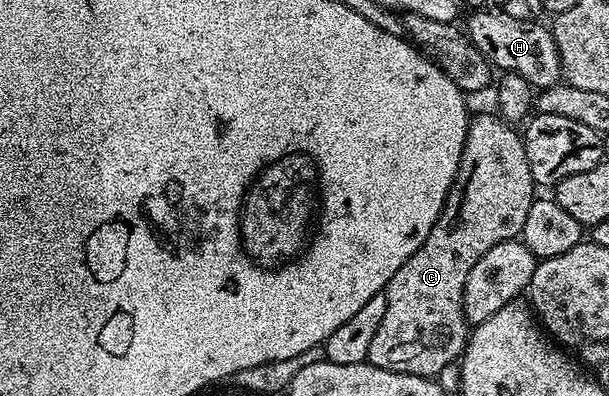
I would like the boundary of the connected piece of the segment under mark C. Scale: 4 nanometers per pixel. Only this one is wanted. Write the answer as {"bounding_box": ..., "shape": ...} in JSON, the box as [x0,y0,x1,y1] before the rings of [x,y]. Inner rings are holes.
{"bounding_box":[368,112,535,378],"shape":[[[490,112],[482,116],[474,115],[470,119],[457,177],[435,226],[431,226],[431,234],[427,234],[427,242],[423,242],[423,246],[419,246],[419,250],[415,250],[415,254],[411,254],[411,258],[407,258],[407,262],[395,270],[395,278],[391,278],[385,287],[383,295],[387,311],[383,313],[383,322],[371,342],[368,359],[368,363],[383,370],[437,378],[448,364],[456,365],[469,343],[471,331],[463,310],[463,286],[467,286],[467,274],[471,274],[471,266],[475,266],[475,262],[479,262],[479,258],[483,258],[491,246],[499,246],[499,242],[515,240],[521,235],[527,212],[535,199],[535,185],[531,166],[527,166],[525,141],[514,125]]]}

